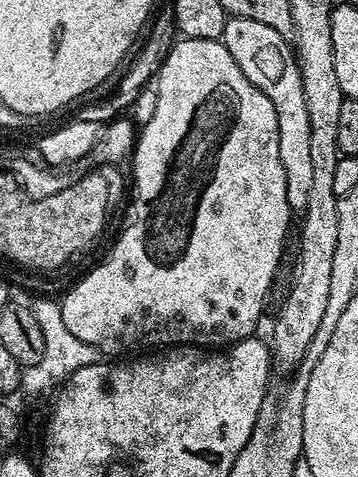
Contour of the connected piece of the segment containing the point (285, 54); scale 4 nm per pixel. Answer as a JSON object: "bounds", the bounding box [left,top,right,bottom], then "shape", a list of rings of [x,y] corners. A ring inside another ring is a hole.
{"bounds":[221,16,312,210],"shape":[[[230,16],[224,26],[221,44],[232,54],[236,66],[244,70],[244,78],[256,86],[272,102],[272,110],[276,110],[276,126],[280,142],[280,166],[284,166],[284,182],[291,209],[305,210],[308,206],[308,190],[312,190],[312,129],[308,123],[308,101],[304,98],[304,82],[300,78],[298,57],[291,41],[287,37],[276,34],[272,26],[264,26],[264,22],[252,22],[252,18]]]}

